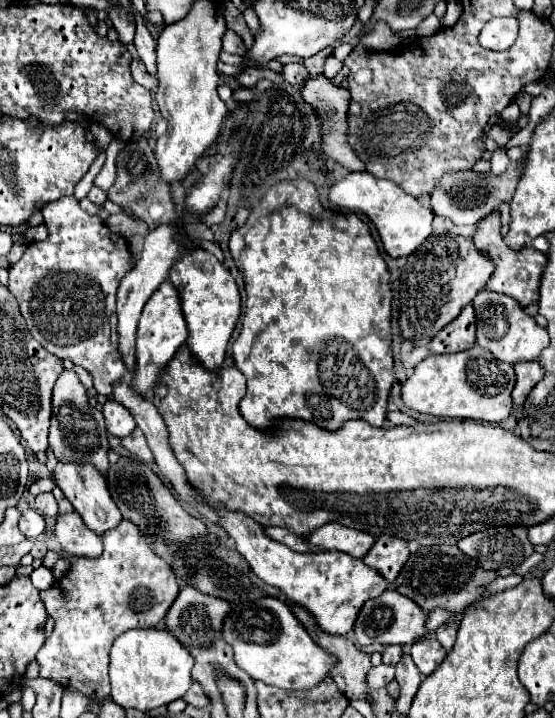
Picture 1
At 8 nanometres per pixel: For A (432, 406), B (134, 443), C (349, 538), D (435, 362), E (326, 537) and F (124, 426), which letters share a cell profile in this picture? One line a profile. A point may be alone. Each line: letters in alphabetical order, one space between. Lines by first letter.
A D
B
C E
F

